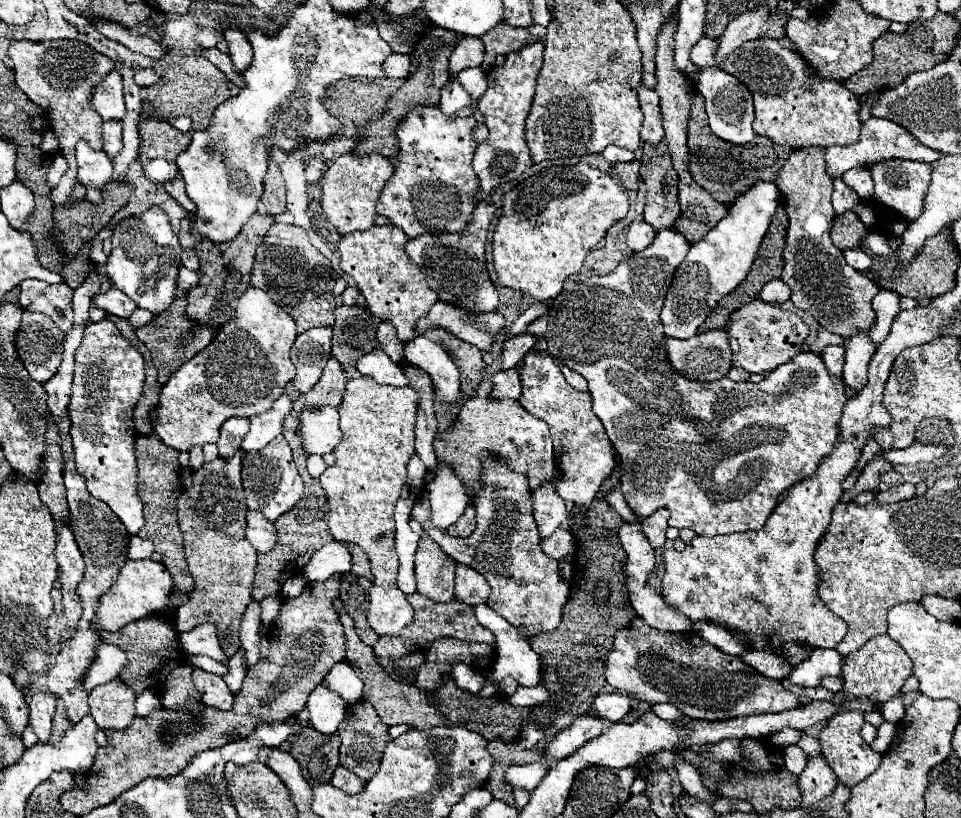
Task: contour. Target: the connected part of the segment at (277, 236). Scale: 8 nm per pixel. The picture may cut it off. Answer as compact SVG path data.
M274 222L258 246L250 286L266 290L270 298L294 318L298 334L302 334L314 326L334 324L334 280L330 260L310 244L302 228Z

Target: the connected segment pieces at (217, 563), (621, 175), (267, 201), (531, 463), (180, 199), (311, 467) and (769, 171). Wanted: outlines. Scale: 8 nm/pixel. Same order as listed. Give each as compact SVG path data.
M236 452L230 460L214 460L194 472L194 486L184 490L178 498L178 524L184 536L184 552L190 574L194 578L194 590L188 594L188 602L178 608L176 628L186 632L202 622L218 624L218 634L228 656L238 650L240 618L250 604L252 580L256 570L256 550L246 540L246 504L240 482L242 452Z
M632 160L632 162L624 162L624 164L614 164L612 166L612 174L628 188L628 190L638 190L638 170L640 170L640 162Z
M270 160L270 166L268 166L262 204L264 204L264 212L272 218L286 212L286 184L274 160Z
M488 396L470 398L462 406L454 422L436 436L434 450L440 464L452 468L456 476L462 478L462 484L470 500L474 500L474 496L484 484L480 480L484 470L482 468L484 456L498 456L512 472L524 474L532 490L552 482L556 474L548 426L540 418L526 412L516 400L490 400Z
M176 176L174 180L170 180L170 182L166 182L164 184L164 188L166 188L166 192L186 210L186 212L194 212L196 210L196 204L188 198L188 194L186 194L186 188L184 188L184 180L182 180L182 176Z
M316 454L308 456L308 474L310 474L310 476L318 478L324 470L326 470L326 464L324 464L322 456L316 456Z
M696 94L690 108L688 118L688 150L690 150L690 164L688 170L692 178L718 202L732 204L734 196L744 192L754 180L770 180L774 182L774 172L784 164L790 146L780 146L770 142L766 136L756 136L754 142L736 146L730 142L720 140L712 134L708 126L708 116L704 112L704 96Z

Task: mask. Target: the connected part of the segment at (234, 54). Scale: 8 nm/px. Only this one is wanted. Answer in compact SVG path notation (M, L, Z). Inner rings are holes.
M226 30L226 42L228 42L228 56L234 64L234 70L238 74L244 74L254 58L248 38L238 30Z

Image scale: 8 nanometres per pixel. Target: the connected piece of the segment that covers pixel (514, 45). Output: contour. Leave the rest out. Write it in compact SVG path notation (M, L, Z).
M498 24L492 30L488 30L482 36L482 42L486 46L486 54L484 54L484 70L490 70L494 66L496 54L508 54L512 50L522 48L524 44L528 44L534 38L544 38L546 36L546 28L534 24L528 28L514 28L510 24Z

